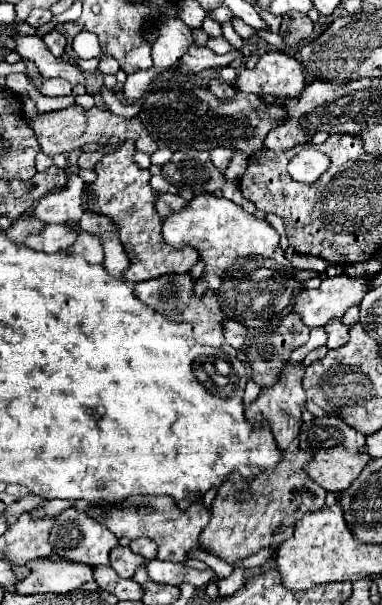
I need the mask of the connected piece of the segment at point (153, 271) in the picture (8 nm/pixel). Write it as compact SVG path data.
M126 140L114 154L104 156L96 164L94 172L98 178L86 188L86 196L92 196L92 200L84 200L82 208L108 216L112 224L118 228L120 242L130 258L130 266L122 272L126 280L144 282L166 274L186 274L198 262L198 252L194 252L194 248L176 250L162 240L162 218L154 210L156 192L148 184L150 170L140 168L132 160L132 154L134 140Z

